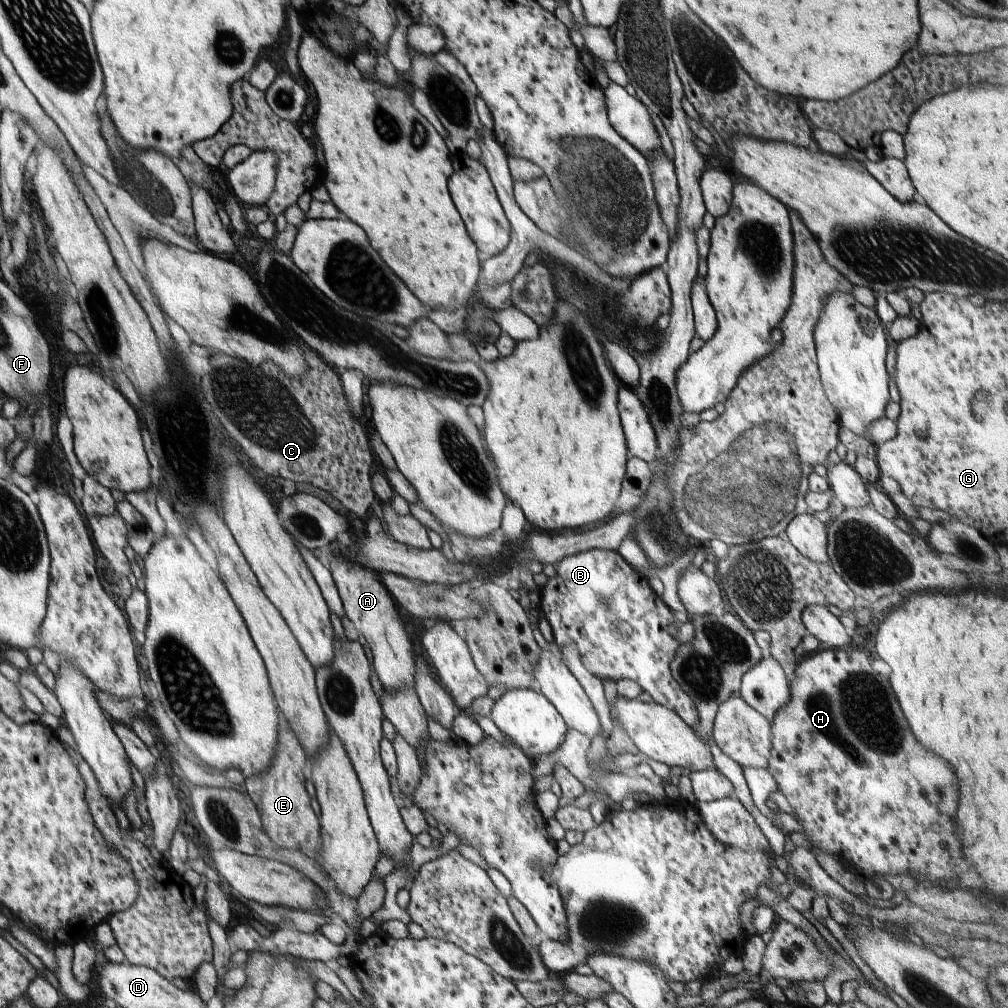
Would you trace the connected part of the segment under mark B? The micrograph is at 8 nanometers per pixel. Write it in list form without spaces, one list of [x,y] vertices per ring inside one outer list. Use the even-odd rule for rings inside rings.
[[[589,550],[584,551],[578,554],[573,554],[560,559],[560,562],[555,564],[556,574],[555,576],[548,577],[547,582],[540,586],[540,612],[541,616],[546,618],[553,630],[553,639],[556,642],[558,647],[566,646],[568,643],[577,644],[582,662],[584,666],[590,670],[590,672],[595,676],[596,681],[601,679],[614,680],[618,682],[620,679],[630,679],[634,682],[637,682],[644,690],[646,697],[650,700],[656,701],[662,706],[667,706],[670,710],[673,710],[678,714],[686,724],[689,724],[691,727],[695,725],[697,721],[697,710],[695,709],[692,699],[681,689],[681,686],[674,680],[674,677],[671,673],[670,663],[674,658],[674,655],[677,653],[677,648],[680,646],[680,643],[688,642],[692,640],[695,630],[693,624],[690,620],[685,623],[676,621],[672,611],[668,608],[668,605],[654,593],[654,590],[650,587],[648,579],[644,574],[639,573],[635,568],[632,568],[630,564],[622,558],[622,555],[618,551],[609,551],[609,550]],[[670,626],[676,626],[676,634],[674,636],[670,634]]]

